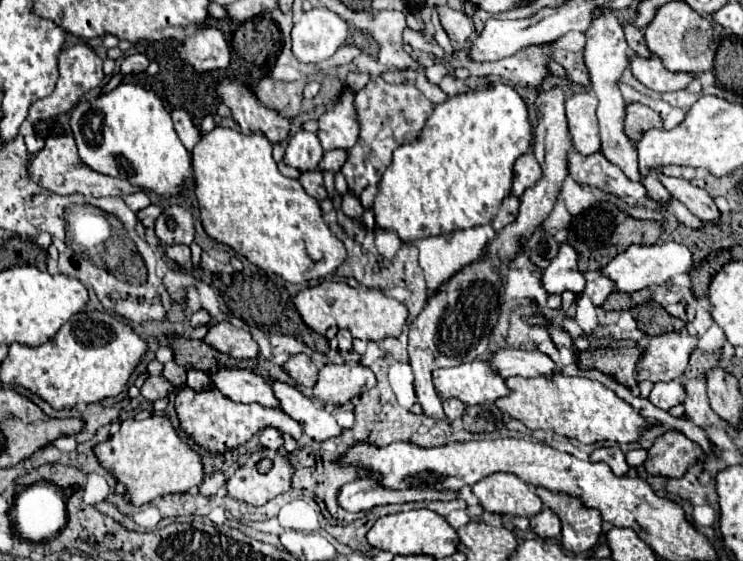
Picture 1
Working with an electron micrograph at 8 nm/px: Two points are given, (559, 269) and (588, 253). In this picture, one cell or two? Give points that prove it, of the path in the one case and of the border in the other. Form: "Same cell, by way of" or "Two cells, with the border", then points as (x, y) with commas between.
Two cells, with the border (567, 242), (579, 254), (577, 261), (579, 271), (587, 276)

